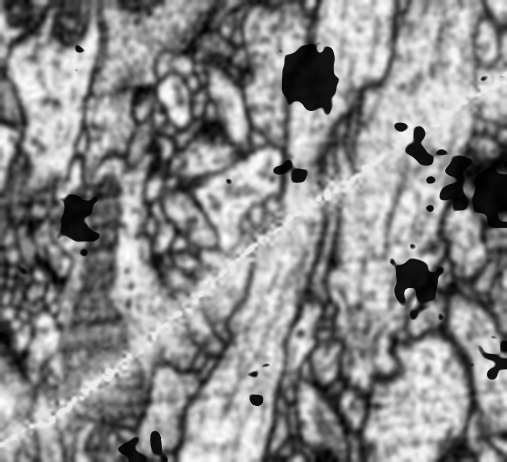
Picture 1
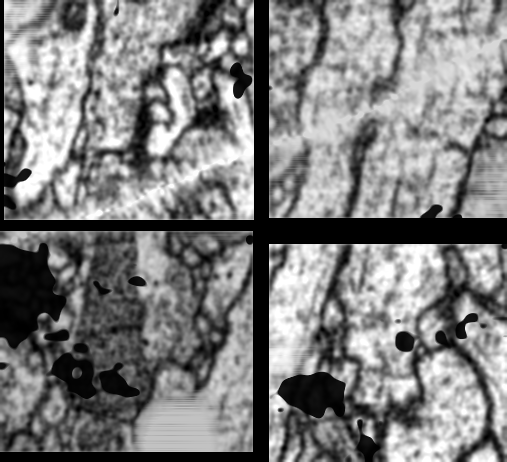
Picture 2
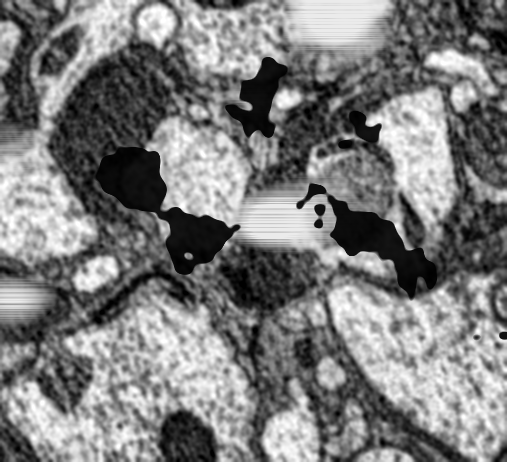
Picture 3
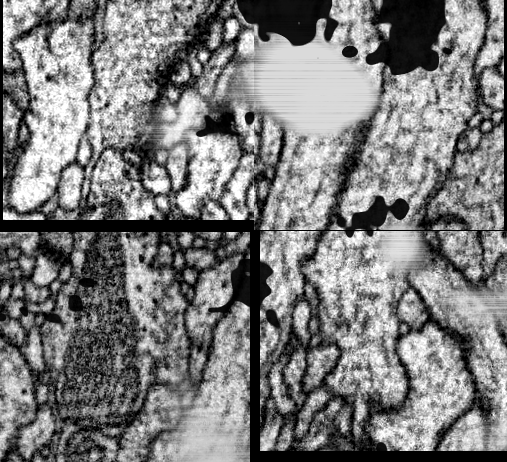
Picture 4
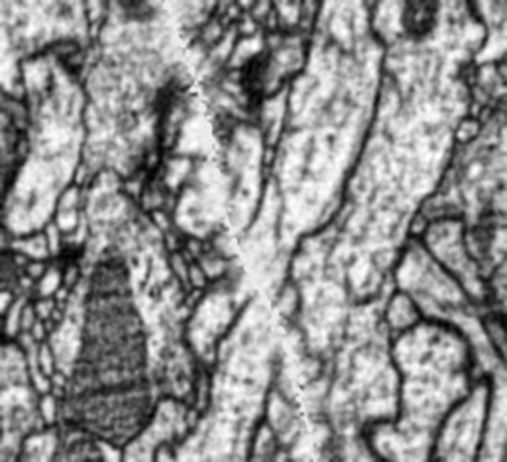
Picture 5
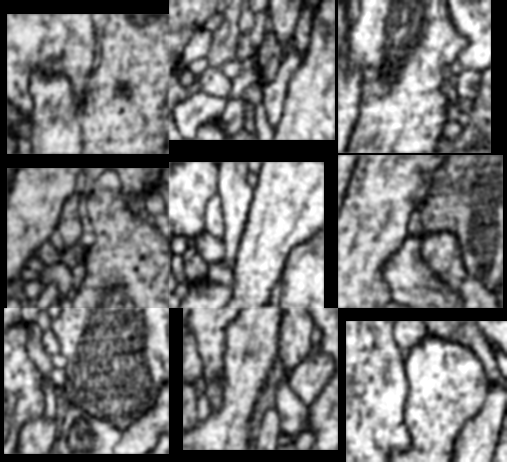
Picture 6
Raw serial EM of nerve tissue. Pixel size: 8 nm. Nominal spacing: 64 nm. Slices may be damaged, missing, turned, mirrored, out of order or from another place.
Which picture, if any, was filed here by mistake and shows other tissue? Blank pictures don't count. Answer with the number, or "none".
3

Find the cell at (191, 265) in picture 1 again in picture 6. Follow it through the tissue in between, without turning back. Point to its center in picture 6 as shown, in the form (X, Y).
(196, 270)

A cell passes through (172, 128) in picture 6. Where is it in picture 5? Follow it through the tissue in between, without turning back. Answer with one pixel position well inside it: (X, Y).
(176, 168)

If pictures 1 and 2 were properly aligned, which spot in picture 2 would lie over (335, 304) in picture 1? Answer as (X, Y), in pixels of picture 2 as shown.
(352, 318)

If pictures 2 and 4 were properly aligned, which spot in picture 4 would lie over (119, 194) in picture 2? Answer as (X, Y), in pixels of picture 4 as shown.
(125, 186)

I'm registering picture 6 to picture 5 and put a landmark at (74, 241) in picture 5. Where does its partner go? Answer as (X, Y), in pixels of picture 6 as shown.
(78, 246)

